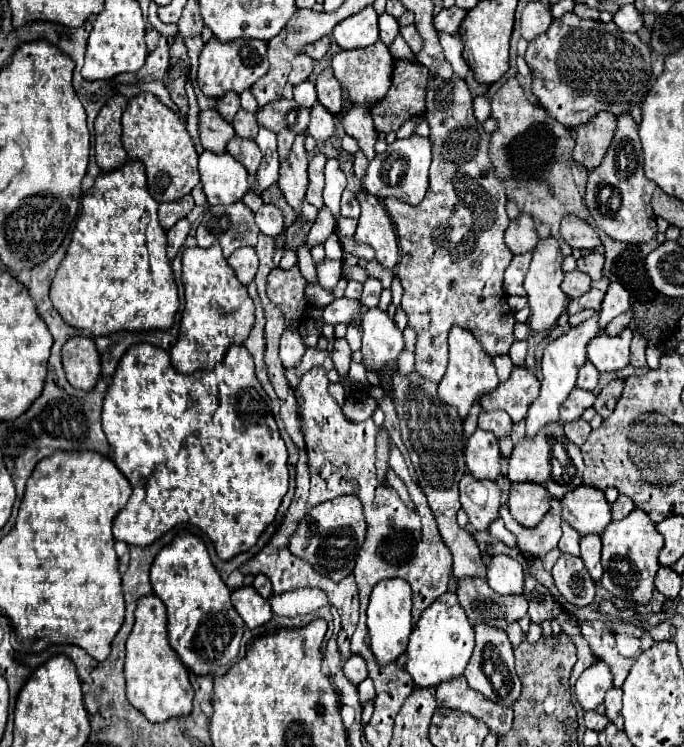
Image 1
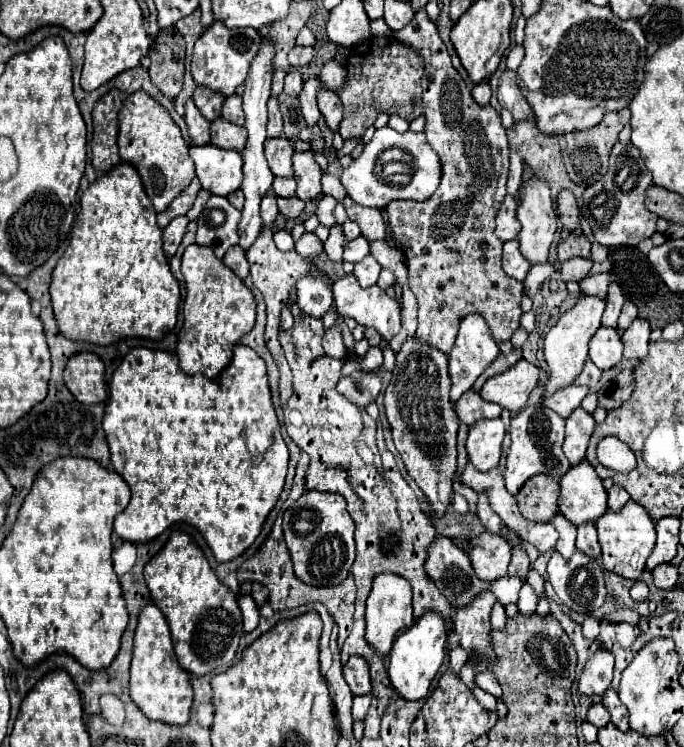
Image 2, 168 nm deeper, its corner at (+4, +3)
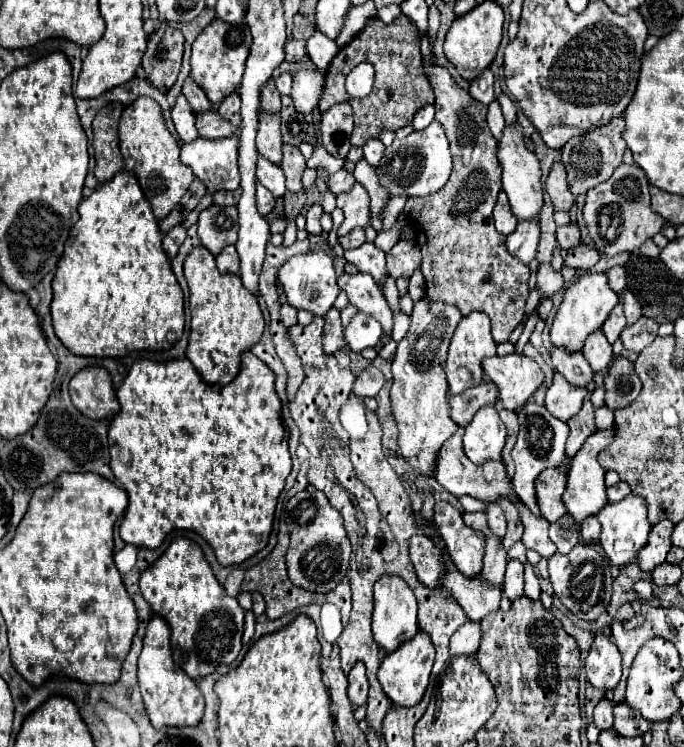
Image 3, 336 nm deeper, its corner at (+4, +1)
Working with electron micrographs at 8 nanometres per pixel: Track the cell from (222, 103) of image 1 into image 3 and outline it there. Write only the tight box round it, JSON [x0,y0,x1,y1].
[183,77,213,113]

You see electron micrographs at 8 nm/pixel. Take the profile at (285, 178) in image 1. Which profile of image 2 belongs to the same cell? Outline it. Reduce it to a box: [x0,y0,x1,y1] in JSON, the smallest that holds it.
[265,137,293,177]

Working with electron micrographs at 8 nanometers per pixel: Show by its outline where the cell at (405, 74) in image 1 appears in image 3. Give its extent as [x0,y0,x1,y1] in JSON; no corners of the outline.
[319,15,435,147]

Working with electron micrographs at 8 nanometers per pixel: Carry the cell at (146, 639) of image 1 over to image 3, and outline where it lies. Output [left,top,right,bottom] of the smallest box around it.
[137,615,205,729]

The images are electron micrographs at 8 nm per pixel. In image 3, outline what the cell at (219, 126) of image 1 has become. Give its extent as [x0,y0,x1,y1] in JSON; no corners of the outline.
[171,95,199,143]

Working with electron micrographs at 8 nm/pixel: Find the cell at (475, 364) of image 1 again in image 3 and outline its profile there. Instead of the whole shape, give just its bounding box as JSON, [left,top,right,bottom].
[445,313,497,395]

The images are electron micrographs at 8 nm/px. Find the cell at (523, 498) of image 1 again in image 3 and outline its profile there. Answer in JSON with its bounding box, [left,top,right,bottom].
[535,469,567,523]

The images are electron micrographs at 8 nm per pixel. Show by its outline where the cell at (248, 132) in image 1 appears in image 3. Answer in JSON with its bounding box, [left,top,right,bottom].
[217,93,241,127]

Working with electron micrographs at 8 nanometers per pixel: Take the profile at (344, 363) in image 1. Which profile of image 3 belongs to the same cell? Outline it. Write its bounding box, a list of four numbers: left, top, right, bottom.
[323,309,345,355]

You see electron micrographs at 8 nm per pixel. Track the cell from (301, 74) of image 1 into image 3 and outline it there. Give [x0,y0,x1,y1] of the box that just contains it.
[285,39,307,63]

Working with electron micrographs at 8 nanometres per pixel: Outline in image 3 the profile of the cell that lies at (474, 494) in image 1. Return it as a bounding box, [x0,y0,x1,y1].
[487,503,507,537]

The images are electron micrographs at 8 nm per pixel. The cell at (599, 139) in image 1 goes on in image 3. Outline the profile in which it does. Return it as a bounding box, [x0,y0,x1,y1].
[561,117,625,195]

